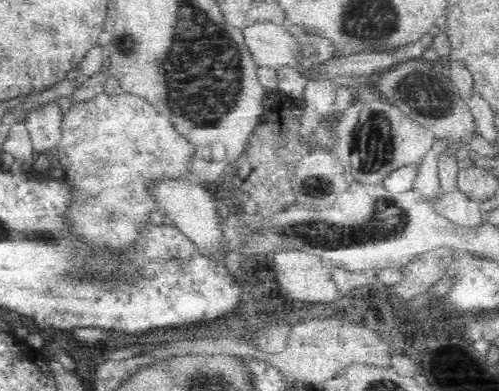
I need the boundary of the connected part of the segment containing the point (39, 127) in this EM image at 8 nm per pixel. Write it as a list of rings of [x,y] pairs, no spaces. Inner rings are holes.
[[[56,101],[45,103],[27,114],[24,126],[29,132],[32,147],[38,152],[57,149],[61,141],[63,114]]]

